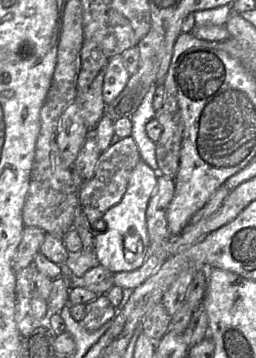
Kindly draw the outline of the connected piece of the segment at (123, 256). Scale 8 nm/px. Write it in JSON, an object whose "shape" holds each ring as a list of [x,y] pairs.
{"shape":[[[141,159],[129,178],[121,201],[103,214],[105,230],[94,237],[94,252],[99,265],[114,274],[138,269],[149,255],[146,210],[157,187],[157,178],[158,172]]]}

